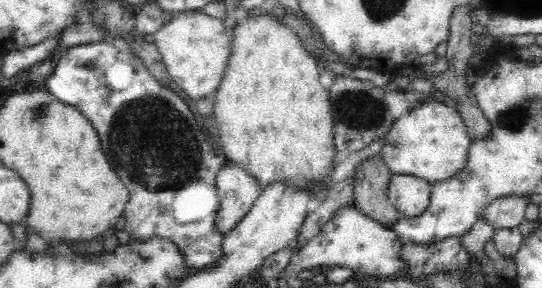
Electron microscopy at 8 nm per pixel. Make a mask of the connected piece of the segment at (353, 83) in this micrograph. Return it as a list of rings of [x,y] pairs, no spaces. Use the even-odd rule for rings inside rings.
[[[334,75],[332,85],[328,89],[332,116],[334,117],[333,141],[336,152],[363,151],[379,137],[390,131],[394,120],[385,102],[383,87],[377,87],[369,80],[359,80],[348,76]]]

